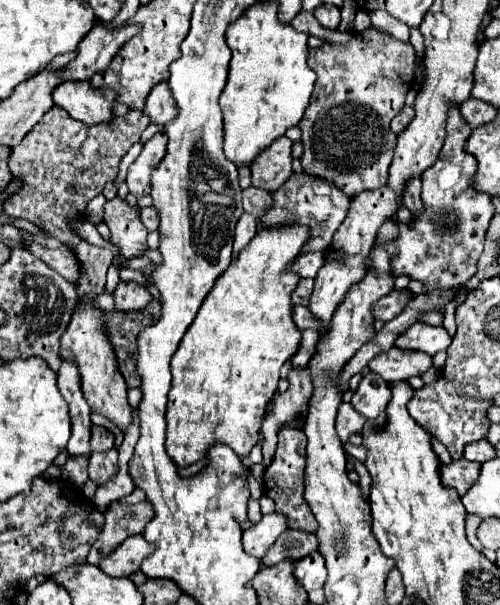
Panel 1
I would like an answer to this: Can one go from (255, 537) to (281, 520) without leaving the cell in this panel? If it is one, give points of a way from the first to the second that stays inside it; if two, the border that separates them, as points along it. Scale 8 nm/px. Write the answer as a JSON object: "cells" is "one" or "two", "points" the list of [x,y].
{"cells":"one","points":[[267,524]]}

